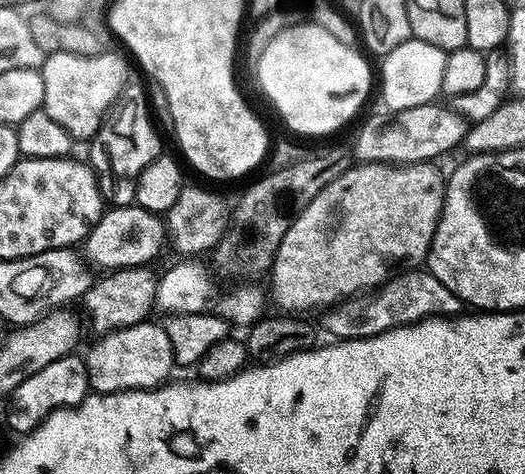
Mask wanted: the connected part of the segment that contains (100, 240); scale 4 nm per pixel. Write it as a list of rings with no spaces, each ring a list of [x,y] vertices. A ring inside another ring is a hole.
[[[132,205],[129,207],[112,206],[104,210],[97,225],[85,240],[85,259],[88,264],[102,269],[118,269],[120,267],[141,267],[150,264],[162,249],[168,238],[164,220],[154,211]],[[112,210],[112,211],[111,211]],[[96,263],[96,264],[95,264]]]

